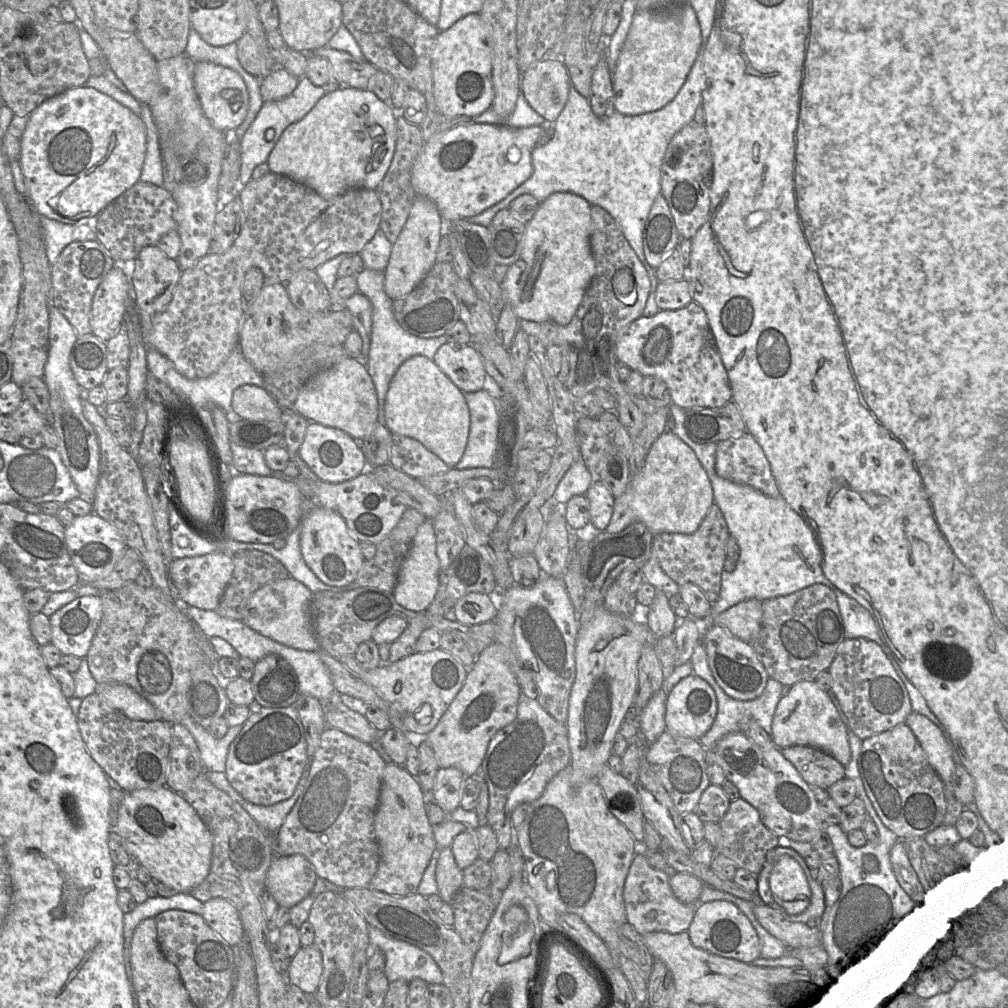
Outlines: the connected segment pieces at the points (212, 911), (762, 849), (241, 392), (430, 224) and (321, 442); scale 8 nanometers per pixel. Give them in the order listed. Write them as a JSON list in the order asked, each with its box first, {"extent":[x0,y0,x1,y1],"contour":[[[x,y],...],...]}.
[{"extent":[201,898,245,947],"contour":[[[224,898],[204,902],[201,916],[207,925],[231,947],[245,941],[245,930],[236,907]]]},{"extent":[715,797,779,876],"contour":[[[741,797],[730,803],[729,808],[719,822],[721,838],[715,848],[719,853],[730,859],[736,868],[741,868],[758,876],[761,872],[769,851],[778,846],[779,837],[769,830],[760,819],[759,812]]]},{"extent":[232,384,283,421],"contour":[[[244,384],[232,396],[232,408],[242,419],[281,421],[283,409],[266,389]]]},{"extent":[384,196,447,299],"contour":[[[416,196],[408,219],[393,244],[389,263],[384,271],[384,290],[390,299],[400,299],[420,284],[437,262],[437,250],[444,235],[447,235],[447,223],[437,207],[429,199]]]},{"extent":[299,423,368,483],"contour":[[[318,423],[308,424],[299,454],[321,481],[329,483],[351,480],[368,467],[363,451],[354,438],[341,429],[326,427]]]}]

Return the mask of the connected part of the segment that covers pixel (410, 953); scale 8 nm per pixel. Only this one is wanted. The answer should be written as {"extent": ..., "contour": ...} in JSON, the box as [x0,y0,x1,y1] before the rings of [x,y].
{"extent":[368,925,443,984],"contour":[[[371,925],[368,937],[371,949],[380,949],[385,954],[384,973],[390,983],[396,980],[410,983],[420,978],[427,984],[443,984],[442,971],[427,952],[393,939]]]}

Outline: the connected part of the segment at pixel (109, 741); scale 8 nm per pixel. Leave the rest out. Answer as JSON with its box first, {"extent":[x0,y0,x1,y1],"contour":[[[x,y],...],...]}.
{"extent":[77,694,173,792],"contour":[[[97,694],[82,699],[77,715],[82,740],[93,760],[125,792],[166,786],[173,724],[132,720],[108,706]]]}

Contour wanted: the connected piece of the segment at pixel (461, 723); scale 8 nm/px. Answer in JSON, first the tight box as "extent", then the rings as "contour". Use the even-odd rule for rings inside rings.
{"extent":[426,642,521,777],"contour":[[[494,642],[485,648],[468,669],[464,684],[435,728],[426,735],[439,768],[457,768],[465,777],[477,777],[489,741],[493,735],[515,720],[521,688],[507,663],[504,645]]]}

